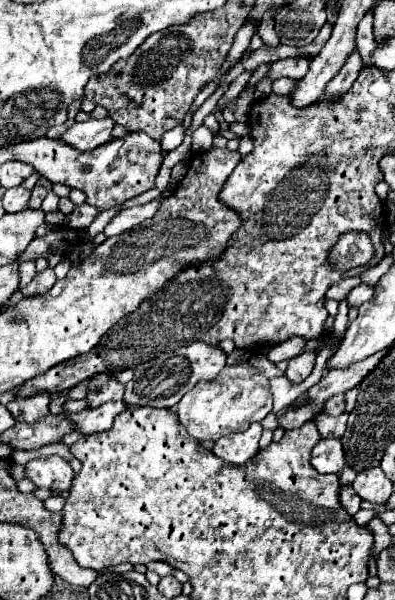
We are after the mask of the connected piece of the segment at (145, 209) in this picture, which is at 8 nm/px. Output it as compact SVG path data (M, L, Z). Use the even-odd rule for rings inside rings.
M159 197L153 201L135 207L130 207L130 209L124 209L120 211L116 217L112 217L112 221L106 225L104 233L110 237L110 235L118 235L134 225L138 225L143 221L152 218L155 213L158 211L162 201L164 199Z

